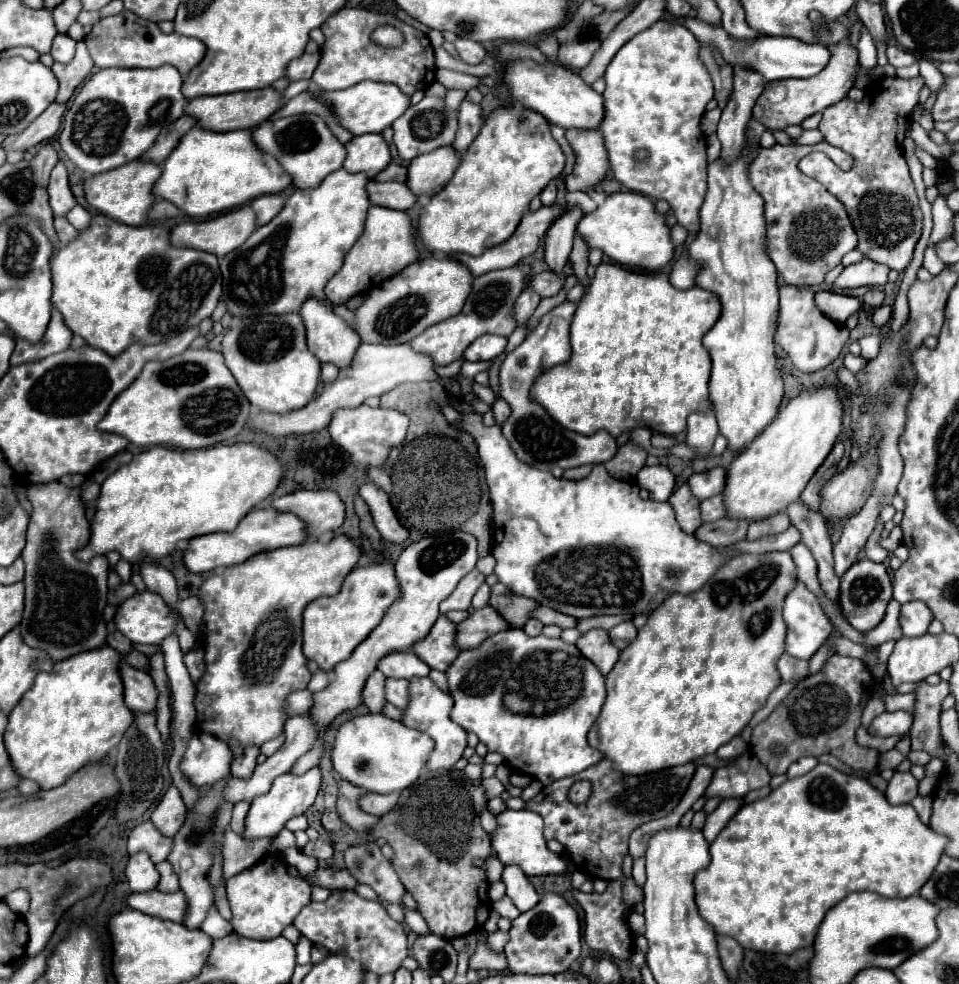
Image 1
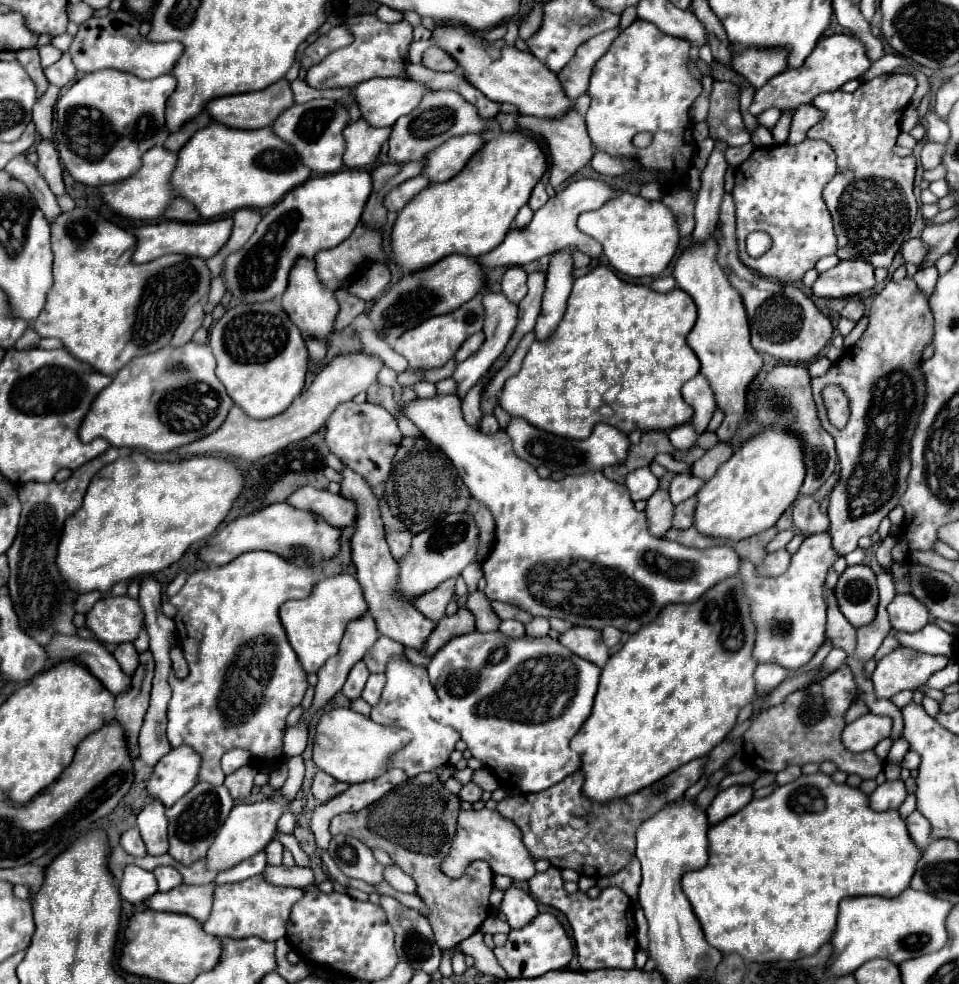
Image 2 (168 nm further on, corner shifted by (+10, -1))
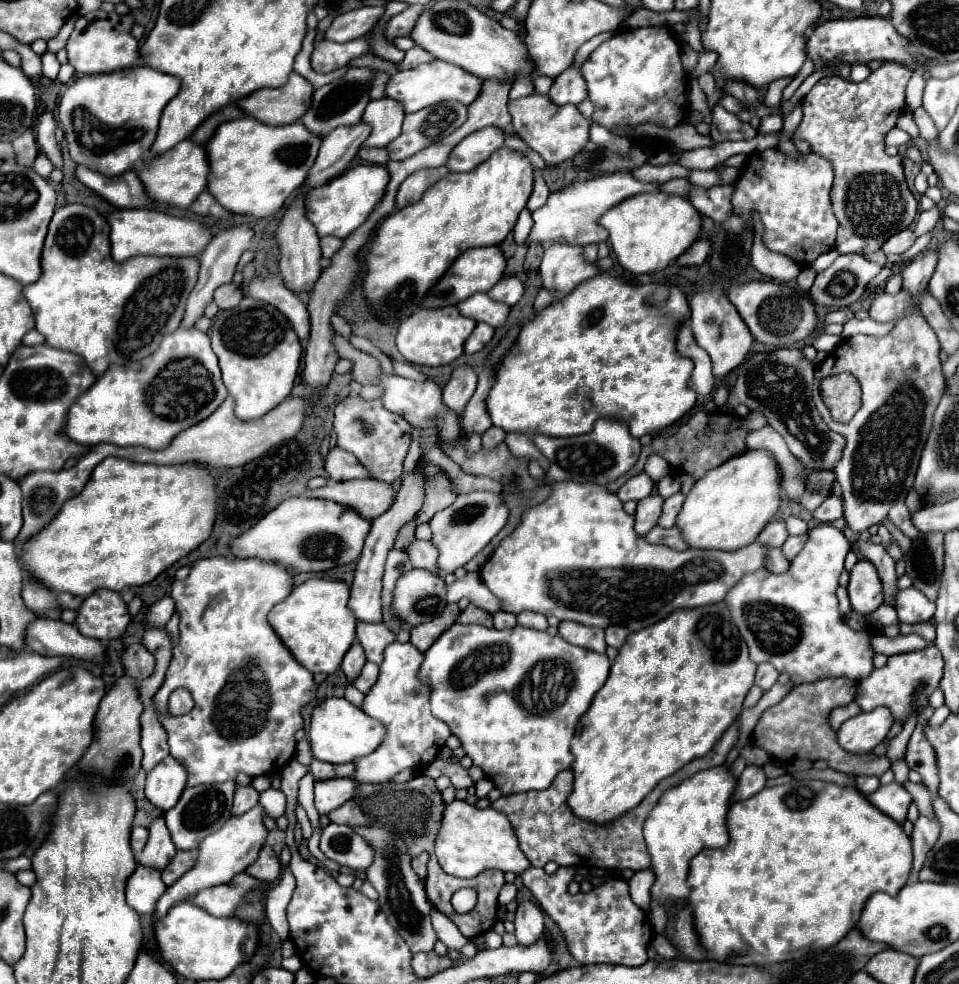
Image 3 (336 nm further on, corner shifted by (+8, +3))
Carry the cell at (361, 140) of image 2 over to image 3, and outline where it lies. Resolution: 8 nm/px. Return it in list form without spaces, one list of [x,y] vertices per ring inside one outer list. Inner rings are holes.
[[[390,97],[370,101],[362,119],[372,125],[372,133],[364,141],[364,147],[386,147],[400,135],[404,115],[406,113],[400,101],[394,101]]]

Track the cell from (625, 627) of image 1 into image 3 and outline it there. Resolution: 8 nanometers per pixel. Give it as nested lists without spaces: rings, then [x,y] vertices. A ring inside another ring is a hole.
[[[610,625],[610,627],[606,629],[606,643],[608,643],[610,647],[620,649],[620,647],[624,645],[628,633],[630,633],[630,631],[628,631],[624,625]]]

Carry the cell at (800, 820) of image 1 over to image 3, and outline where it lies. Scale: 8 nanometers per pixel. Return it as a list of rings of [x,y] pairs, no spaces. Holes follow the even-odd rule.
[[[794,779],[786,785],[766,787],[758,795],[754,795],[746,801],[732,803],[726,825],[729,832],[728,845],[722,849],[708,849],[708,851],[704,849],[690,863],[688,885],[690,885],[692,893],[690,893],[688,905],[692,911],[694,929],[698,933],[700,945],[708,951],[712,961],[720,961],[720,963],[728,963],[728,965],[782,963],[788,959],[788,953],[798,951],[802,947],[810,947],[814,943],[822,945],[822,947],[830,947],[830,945],[838,943],[860,921],[860,913],[864,909],[866,899],[876,891],[896,895],[906,885],[906,879],[912,869],[912,847],[910,847],[910,839],[904,833],[904,829],[896,821],[892,821],[888,815],[884,815],[880,809],[874,809],[874,805],[870,805],[870,801],[856,787],[838,787],[834,783],[812,781],[812,779],[804,779],[804,781]]]

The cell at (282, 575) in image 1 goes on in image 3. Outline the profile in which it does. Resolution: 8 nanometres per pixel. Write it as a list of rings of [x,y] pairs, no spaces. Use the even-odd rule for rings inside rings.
[[[206,557],[194,563],[186,579],[172,583],[170,595],[180,613],[180,643],[174,645],[170,669],[162,687],[152,697],[152,705],[156,707],[158,721],[168,733],[170,755],[174,755],[188,773],[188,787],[230,781],[236,779],[238,773],[250,777],[280,773],[292,759],[296,749],[294,733],[304,727],[300,709],[316,697],[318,685],[312,679],[312,673],[290,655],[266,621],[268,611],[284,601],[290,591],[292,575],[282,565],[260,559]],[[178,687],[190,691],[194,709],[188,715],[172,717],[168,715],[168,697]]]

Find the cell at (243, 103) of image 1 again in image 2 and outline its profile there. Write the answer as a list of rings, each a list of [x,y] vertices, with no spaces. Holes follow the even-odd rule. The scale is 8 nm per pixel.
[[[280,79],[276,83],[272,83],[270,87],[262,89],[262,91],[252,91],[252,93],[242,93],[242,95],[228,95],[228,97],[218,97],[212,99],[210,103],[206,103],[206,111],[210,113],[210,117],[226,127],[234,127],[234,129],[262,129],[272,125],[272,121],[286,111],[288,107],[294,105],[294,97],[290,91],[290,83],[286,79]]]

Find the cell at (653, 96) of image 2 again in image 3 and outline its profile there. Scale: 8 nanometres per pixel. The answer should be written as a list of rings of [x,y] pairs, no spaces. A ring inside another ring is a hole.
[[[642,27],[624,33],[616,33],[592,51],[588,61],[580,67],[580,73],[588,85],[588,99],[594,103],[596,111],[592,121],[612,129],[614,125],[636,127],[640,123],[654,123],[666,129],[676,127],[686,117],[686,77],[680,61],[680,45],[670,27]]]

